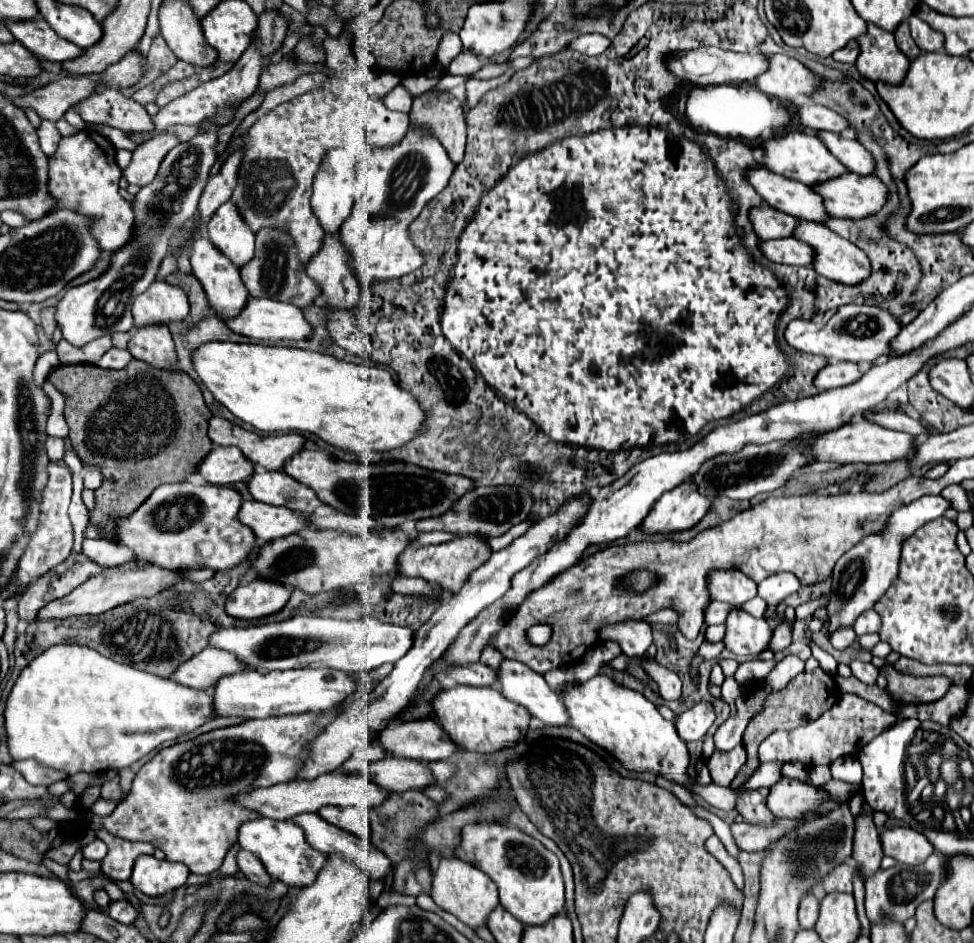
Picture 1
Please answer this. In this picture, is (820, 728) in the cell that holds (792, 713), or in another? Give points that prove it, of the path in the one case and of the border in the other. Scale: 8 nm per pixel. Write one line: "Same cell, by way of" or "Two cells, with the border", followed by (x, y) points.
Two cells, with the border (760, 764), (758, 758), (759, 745), (773, 731), (790, 731), (815, 721), (825, 711), (834, 707), (835, 703), (839, 702), (841, 693)

